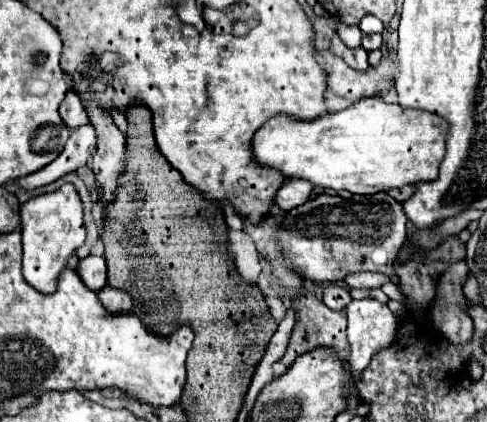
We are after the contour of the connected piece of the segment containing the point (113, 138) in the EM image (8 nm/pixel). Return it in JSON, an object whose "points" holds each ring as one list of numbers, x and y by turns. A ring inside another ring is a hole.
{"points":[[96,104,86,106,92,124,98,134,98,152,92,156,92,172,100,186,98,204,106,210,116,200,120,178,126,172,126,140,124,134,114,126,112,118]]}

